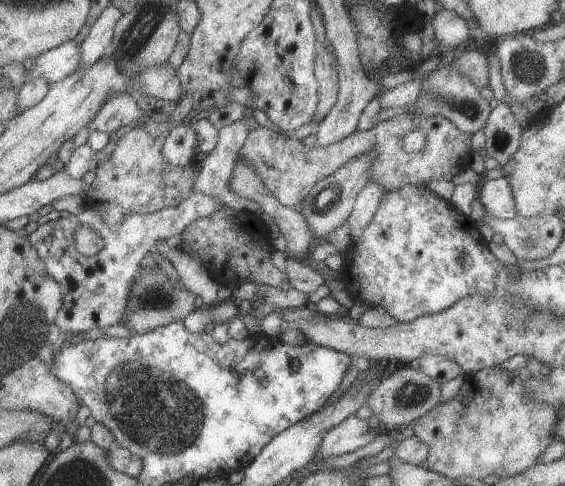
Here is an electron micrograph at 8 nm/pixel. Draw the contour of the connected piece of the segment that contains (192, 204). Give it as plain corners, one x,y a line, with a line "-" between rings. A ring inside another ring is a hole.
194,193
175,207
166,207
147,215
127,216
117,227
106,224
101,215
88,206
78,215
58,218
40,225
31,234
26,234
30,244
45,262
47,271
61,284
63,305
55,318
64,334
84,334
89,330
105,329
123,322
125,310
133,299
131,289
140,273
140,262
147,252
155,250
158,240
176,241
183,230
195,220
217,213
225,204
212,195
-
78,225
88,225
104,240
98,254
87,257
78,252
74,233

